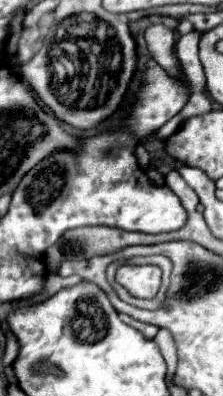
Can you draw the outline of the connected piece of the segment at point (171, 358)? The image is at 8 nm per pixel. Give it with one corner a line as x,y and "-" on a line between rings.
160,329
160,331
158,331
158,335
154,337
154,341
158,343
160,353
162,353
162,357
164,357
166,365
168,365
168,373
166,373
166,377
168,377
168,379
172,379
172,377
174,377
174,373
176,373
176,363
178,363
174,339
172,339
172,335
170,335
166,329

